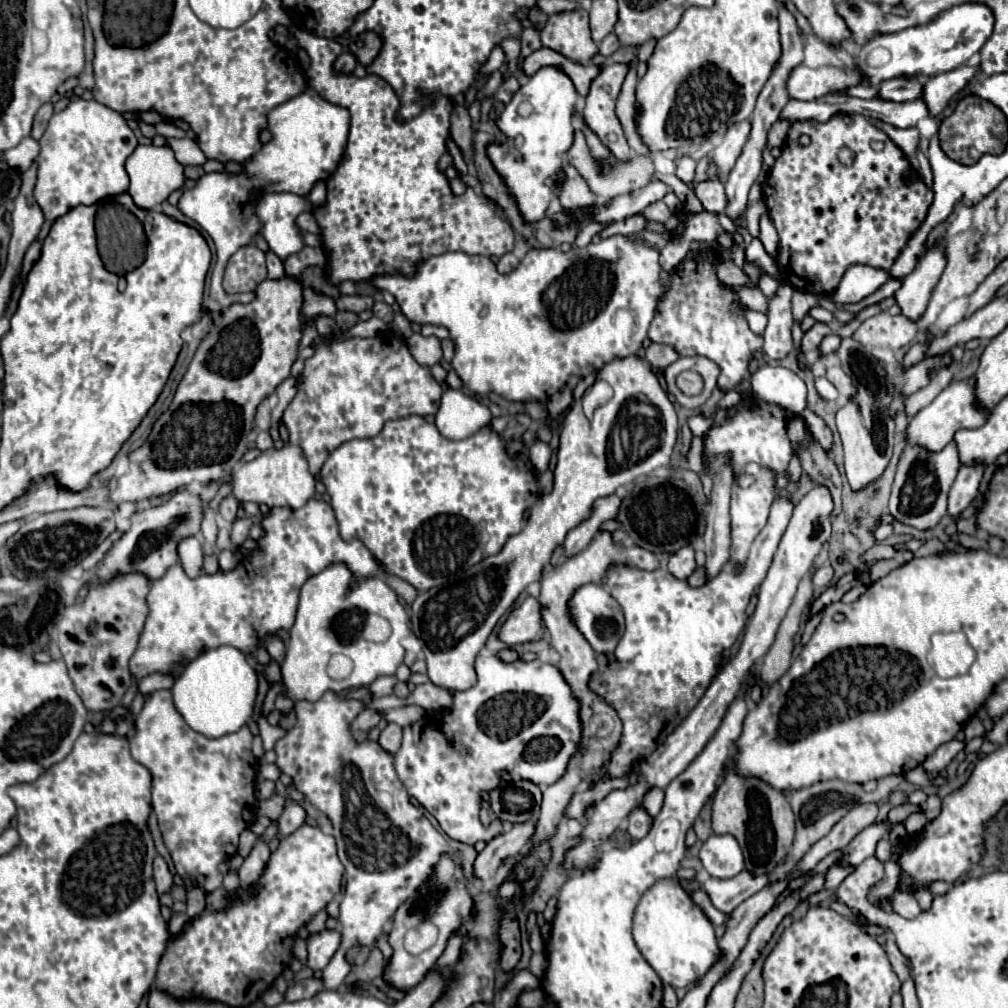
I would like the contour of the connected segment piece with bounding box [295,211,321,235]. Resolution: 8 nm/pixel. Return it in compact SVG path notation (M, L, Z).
M307 211L307 213L301 213L299 217L297 217L297 227L301 229L301 231L309 231L309 233L321 233L321 229L317 227L317 223L315 223L315 219L313 219L313 215Z

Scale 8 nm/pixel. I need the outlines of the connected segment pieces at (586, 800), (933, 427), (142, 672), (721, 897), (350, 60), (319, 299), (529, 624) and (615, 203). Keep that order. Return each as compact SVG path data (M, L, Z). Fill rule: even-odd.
M627 773L627 775L623 775L623 777L613 777L613 779L609 777L609 779L605 779L605 781L599 781L599 783L591 785L591 787L577 789L577 791L573 793L567 809L565 809L565 817L567 817L567 819L577 819L577 821L581 821L581 819L585 817L585 813L589 811L589 807L591 807L593 803L601 801L609 791L627 787L627 785L629 785L629 775L631 775L631 773Z
M975 379L965 381L953 381L949 387L945 387L933 403L929 403L925 409L921 409L907 425L907 439L909 445L917 443L929 451L941 451L959 429L973 429L987 423L989 409L981 407L975 397Z
M309 499L309 503L301 509L275 507L267 513L261 525L267 531L267 535L257 541L259 549L253 551L249 559L241 557L239 565L233 571L229 573L219 571L215 575L203 573L197 579L189 579L185 571L181 571L181 565L177 563L169 567L161 579L151 583L151 591L147 595L149 617L145 623L145 631L139 639L139 647L131 657L131 673L135 679L143 679L155 671L161 673L173 671L177 677L179 671L175 671L175 665L189 663L207 647L213 649L217 645L233 645L241 649L245 655L249 655L259 645L263 645L269 635L281 629L289 629L293 625L293 615L297 611L297 591L301 589L301 583L305 583L309 575L317 575L317 571L329 567L329 563L343 561L357 577L375 577L379 573L379 565L375 557L359 539L351 539L351 541L341 539L333 509L325 501Z
M743 869L741 873L737 873L735 877L729 879L709 879L703 883L711 903L723 911L723 913L731 913L739 903L743 903L749 895L761 891L761 887L765 887L769 883L769 873L763 875L755 875L747 869Z
M343 51L335 61L335 69L339 73L351 73L355 69L355 65L357 65L357 57L351 51Z
M305 287L305 303L303 303L305 321L313 321L319 315L335 317L335 313L337 313L337 307L331 297L315 293L311 287Z
M527 597L517 609L513 609L499 633L499 639L505 641L509 647L541 641L543 637L545 627L541 619L541 603L535 597Z
M651 181L649 185L631 191L627 195L619 195L609 201L609 205L597 205L595 207L595 221L611 223L611 221L623 221L631 215L641 213L647 205L661 201L669 193L669 187L661 181Z

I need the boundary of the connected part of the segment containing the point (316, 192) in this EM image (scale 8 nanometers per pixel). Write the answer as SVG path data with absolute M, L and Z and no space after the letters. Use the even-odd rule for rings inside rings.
M323 179L313 185L313 189L309 191L307 199L309 199L315 207L319 207L321 203L325 203L325 181L323 181Z

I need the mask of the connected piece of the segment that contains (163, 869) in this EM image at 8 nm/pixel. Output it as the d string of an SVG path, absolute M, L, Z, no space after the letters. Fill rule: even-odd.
M161 855L155 857L153 877L155 877L155 883L157 883L157 893L159 893L159 895L171 891L171 887L173 887L173 875L171 875L169 865L165 863L165 859L163 859Z

